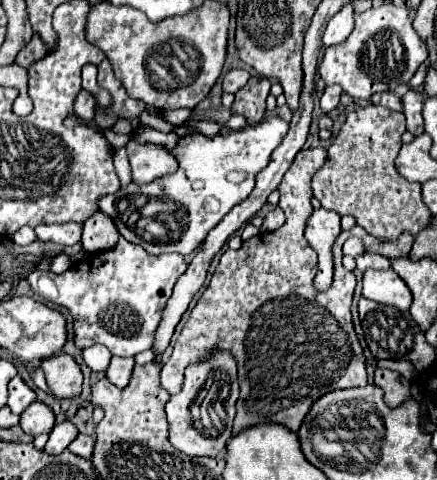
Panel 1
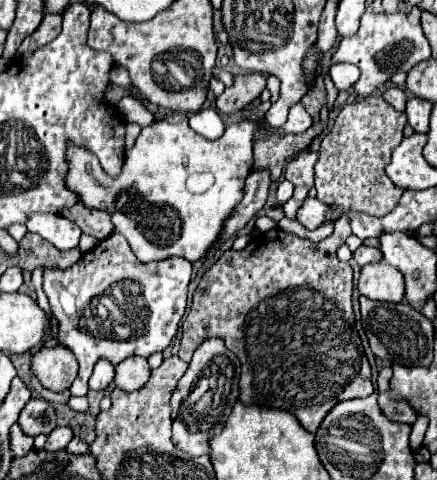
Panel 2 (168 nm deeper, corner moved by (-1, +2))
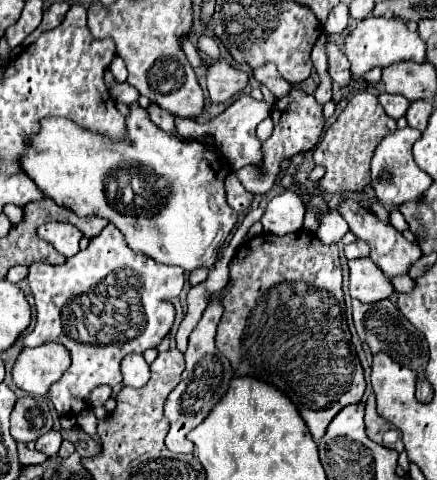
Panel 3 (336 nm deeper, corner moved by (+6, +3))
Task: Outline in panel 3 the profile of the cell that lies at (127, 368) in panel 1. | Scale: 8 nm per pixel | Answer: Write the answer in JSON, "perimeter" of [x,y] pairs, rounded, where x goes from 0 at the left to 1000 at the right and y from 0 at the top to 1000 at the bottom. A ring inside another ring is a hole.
{"perimeter":[[[291,738],[277,754],[277,775],[281,775],[281,804],[300,808],[323,808],[346,788],[341,758],[332,754],[327,738]]]}

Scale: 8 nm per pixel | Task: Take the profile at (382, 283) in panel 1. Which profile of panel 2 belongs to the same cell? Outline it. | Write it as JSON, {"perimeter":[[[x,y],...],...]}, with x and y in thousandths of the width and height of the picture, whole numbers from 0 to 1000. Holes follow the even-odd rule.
{"perimeter":[[[879,544],[860,552],[856,548],[833,552],[819,585],[819,606],[842,623],[911,631],[924,623],[924,610],[929,610],[924,573],[897,552],[883,552]]]}

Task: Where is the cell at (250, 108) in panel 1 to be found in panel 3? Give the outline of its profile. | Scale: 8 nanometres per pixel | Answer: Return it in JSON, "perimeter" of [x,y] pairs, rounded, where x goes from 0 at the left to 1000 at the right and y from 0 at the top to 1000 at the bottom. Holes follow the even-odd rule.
{"perimeter":[[[497,125],[474,138],[474,188],[487,217],[515,213],[551,192],[570,171],[570,154],[533,142],[515,125]]]}

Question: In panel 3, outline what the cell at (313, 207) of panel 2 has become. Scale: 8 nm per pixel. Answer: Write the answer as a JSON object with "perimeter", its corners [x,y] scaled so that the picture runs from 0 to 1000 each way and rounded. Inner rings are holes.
{"perimeter":[[[652,396],[648,404],[629,408],[602,446],[602,479],[629,492],[652,492],[680,483],[693,471],[698,429],[689,408],[670,396]]]}

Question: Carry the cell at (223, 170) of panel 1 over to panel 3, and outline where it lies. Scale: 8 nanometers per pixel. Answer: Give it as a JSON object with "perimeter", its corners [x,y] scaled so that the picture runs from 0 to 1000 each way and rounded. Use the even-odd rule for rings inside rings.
{"perimeter":[[[309,213],[295,221],[286,267],[286,292],[249,296],[240,283],[176,263],[158,246],[98,246],[43,329],[48,358],[130,429],[158,433],[176,450],[217,446],[245,454],[281,483],[304,521],[368,550],[414,554],[423,567],[483,558],[542,463],[542,442],[519,425],[510,396],[524,346],[515,346],[515,333],[506,333],[492,308],[474,308],[455,296],[414,296],[378,279],[364,263],[341,254],[332,225]],[[295,342],[327,346],[346,358],[368,404],[382,408],[346,446],[323,433],[286,433],[281,425],[272,363],[295,350]]]}

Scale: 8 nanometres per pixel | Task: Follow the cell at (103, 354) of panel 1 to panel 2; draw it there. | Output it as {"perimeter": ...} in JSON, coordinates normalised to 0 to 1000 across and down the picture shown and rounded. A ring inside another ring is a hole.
{"perimeter":[[[224,748],[206,785],[206,810],[238,810],[243,802],[252,802],[261,781],[261,760],[247,748]]]}

